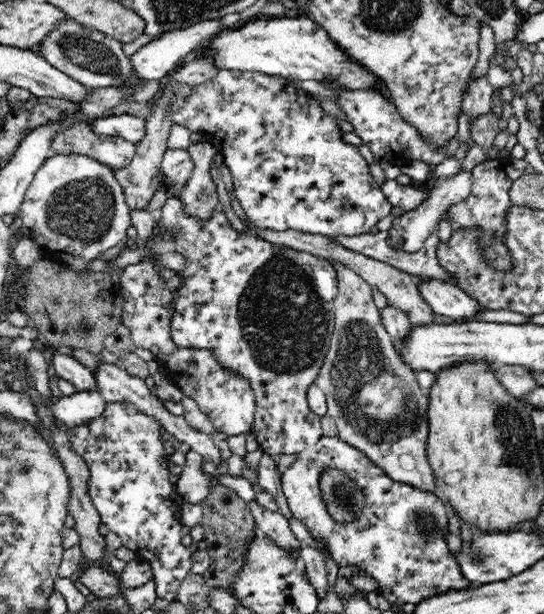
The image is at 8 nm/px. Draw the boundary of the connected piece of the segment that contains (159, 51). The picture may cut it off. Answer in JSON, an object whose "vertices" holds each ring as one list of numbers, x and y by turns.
{"vertices":[[215,18,211,21,203,21,199,25,190,26,189,29,179,29,173,32,163,33,157,40,145,44,138,52,133,54,131,59,131,67,135,71,135,75,145,82,151,82,155,79,165,80,179,66,183,58,190,52,197,51,207,40,217,34,223,28,220,25,221,18]]}

